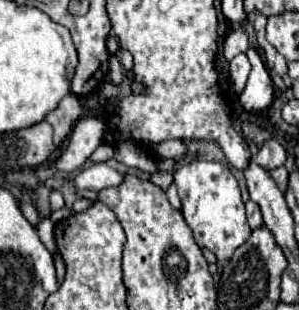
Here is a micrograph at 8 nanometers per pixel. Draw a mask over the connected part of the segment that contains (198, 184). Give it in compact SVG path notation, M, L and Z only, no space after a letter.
M193 160L179 166L173 174L179 198L183 202L183 216L193 230L195 242L201 248L209 248L217 260L229 260L231 254L249 238L251 228L245 218L245 206L241 200L239 184L231 170L221 162Z

